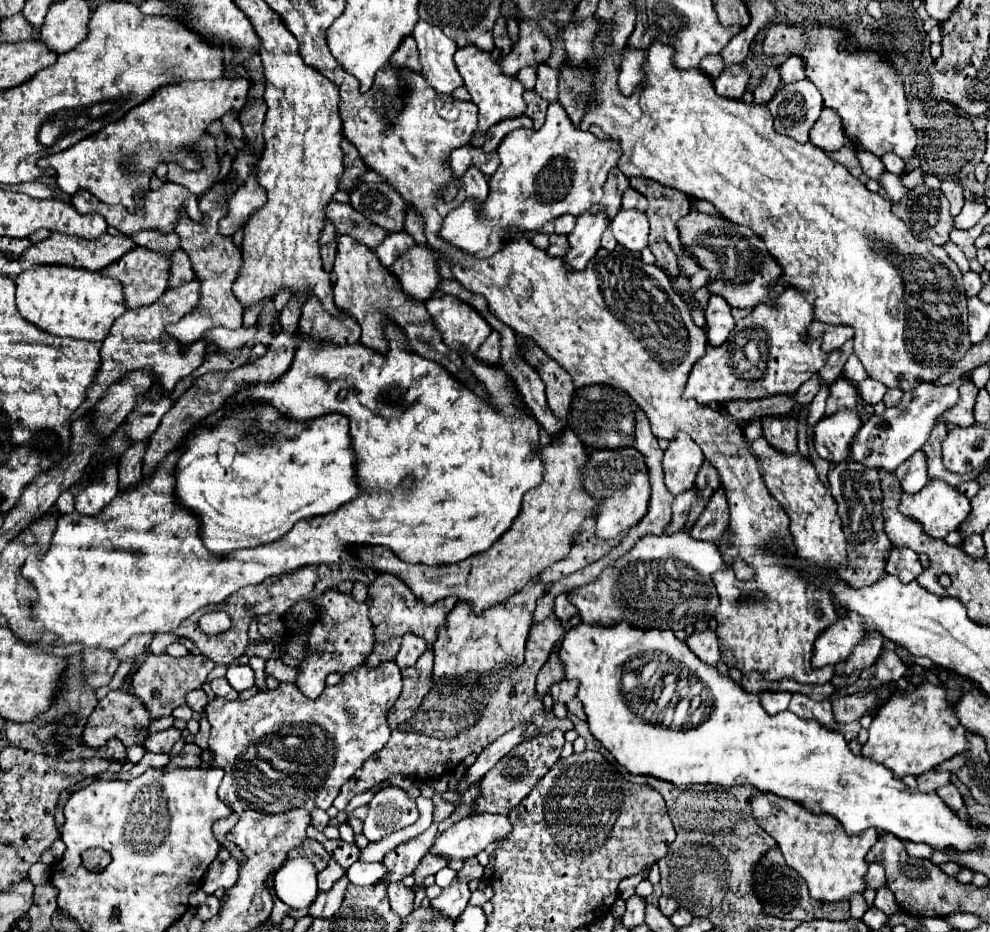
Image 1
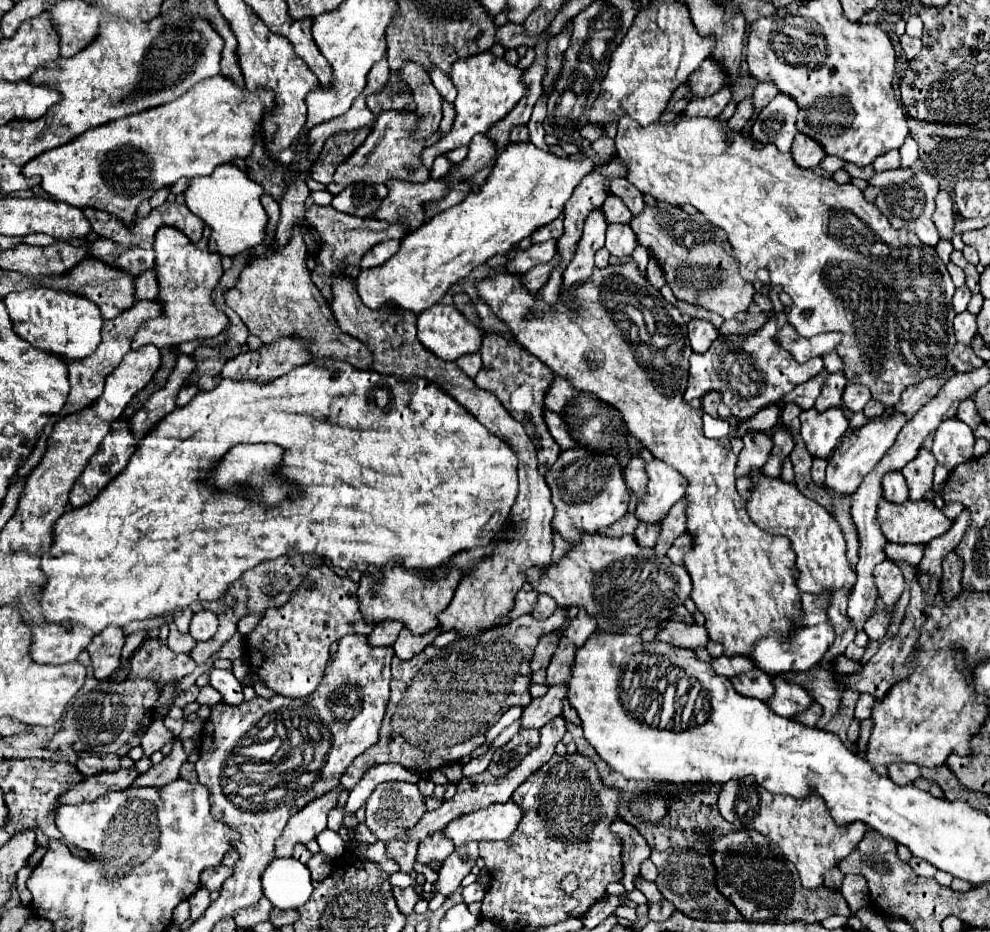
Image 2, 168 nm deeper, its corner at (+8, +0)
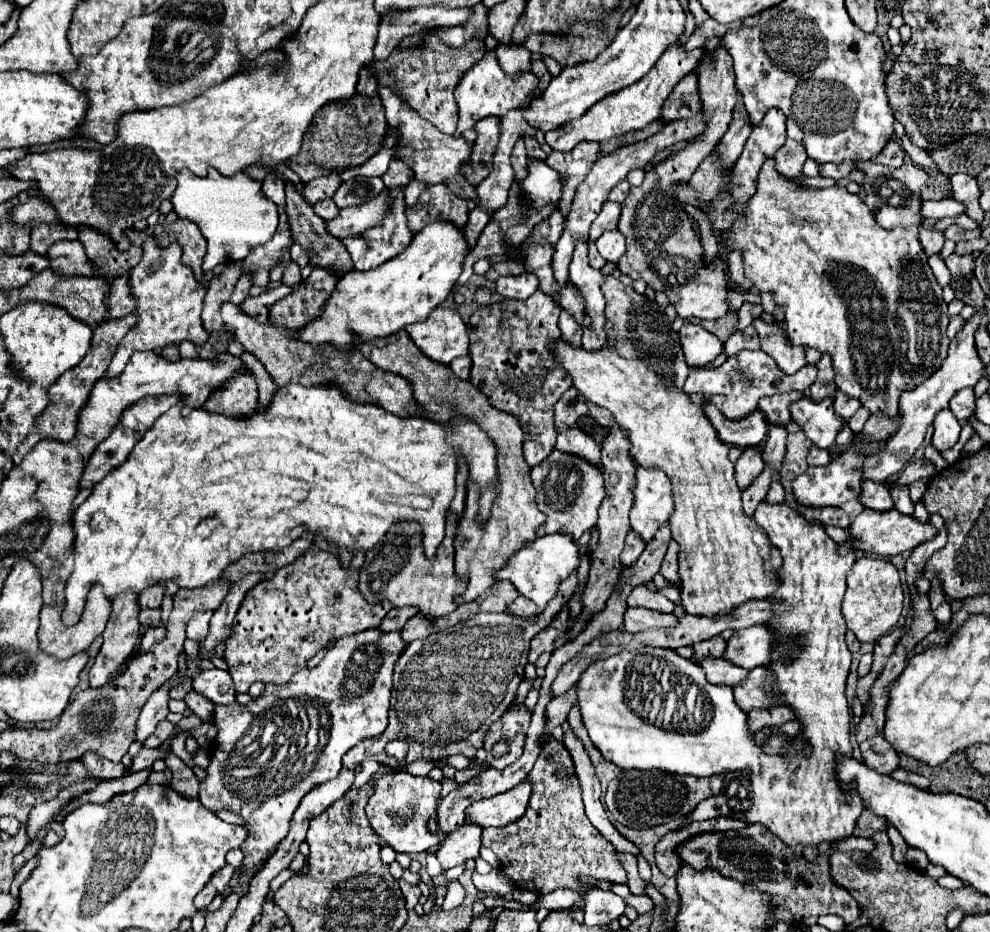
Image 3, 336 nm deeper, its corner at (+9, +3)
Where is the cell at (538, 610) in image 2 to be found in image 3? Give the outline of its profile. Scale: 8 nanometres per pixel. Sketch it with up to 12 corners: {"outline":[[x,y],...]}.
{"outline":[[519,595],[509,609],[521,617],[535,617],[539,607]]}

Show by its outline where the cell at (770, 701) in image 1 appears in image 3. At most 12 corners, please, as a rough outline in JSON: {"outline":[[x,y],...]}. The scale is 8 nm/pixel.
{"outline":[[701,659],[709,683],[739,685],[749,671],[725,659]]}

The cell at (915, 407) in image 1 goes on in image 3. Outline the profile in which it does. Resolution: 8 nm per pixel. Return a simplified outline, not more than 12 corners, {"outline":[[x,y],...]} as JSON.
{"outline":[[855,441],[827,467],[793,481],[803,505],[843,505],[861,493],[867,455]]}

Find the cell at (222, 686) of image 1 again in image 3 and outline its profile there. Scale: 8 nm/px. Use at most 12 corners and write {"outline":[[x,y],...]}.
{"outline":[[189,691],[187,707],[203,721],[211,719],[213,705],[205,695]]}

